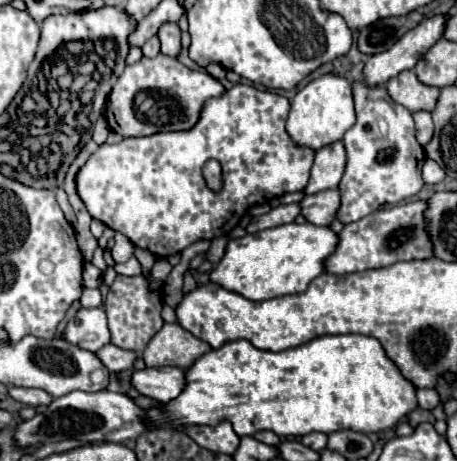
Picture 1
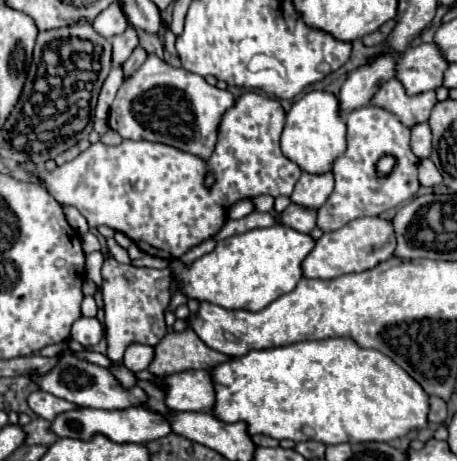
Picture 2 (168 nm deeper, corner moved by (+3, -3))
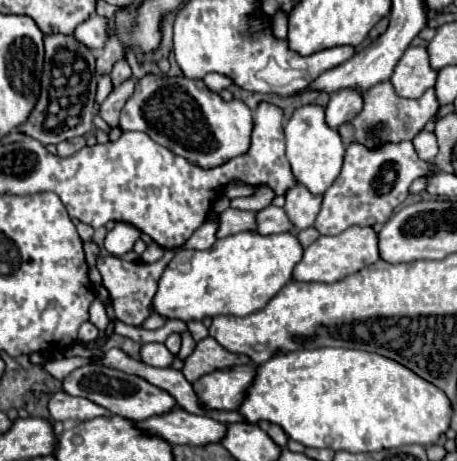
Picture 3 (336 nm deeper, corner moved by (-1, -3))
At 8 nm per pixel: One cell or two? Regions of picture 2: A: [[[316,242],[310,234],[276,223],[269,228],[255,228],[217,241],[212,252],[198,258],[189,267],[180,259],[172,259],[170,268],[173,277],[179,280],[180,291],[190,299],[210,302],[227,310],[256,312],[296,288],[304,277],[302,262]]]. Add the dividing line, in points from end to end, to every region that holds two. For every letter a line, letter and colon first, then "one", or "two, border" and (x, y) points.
A: one

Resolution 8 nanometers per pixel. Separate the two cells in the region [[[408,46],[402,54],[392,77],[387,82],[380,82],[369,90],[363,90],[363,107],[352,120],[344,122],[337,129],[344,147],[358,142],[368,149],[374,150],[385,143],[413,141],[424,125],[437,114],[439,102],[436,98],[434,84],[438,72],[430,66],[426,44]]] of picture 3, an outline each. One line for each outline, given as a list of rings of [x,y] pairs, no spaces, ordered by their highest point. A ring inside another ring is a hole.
[[[426,44],[408,46],[402,54],[390,82],[402,98],[420,98],[428,88],[433,88],[438,72],[430,66]]]
[[[390,81],[380,82],[369,90],[361,92],[363,107],[352,120],[344,122],[337,129],[344,147],[358,142],[368,149],[374,150],[382,147],[385,143],[399,143],[413,141],[419,132],[423,131],[424,125],[437,114],[439,102],[435,90],[428,88],[420,98],[402,98],[396,94]]]

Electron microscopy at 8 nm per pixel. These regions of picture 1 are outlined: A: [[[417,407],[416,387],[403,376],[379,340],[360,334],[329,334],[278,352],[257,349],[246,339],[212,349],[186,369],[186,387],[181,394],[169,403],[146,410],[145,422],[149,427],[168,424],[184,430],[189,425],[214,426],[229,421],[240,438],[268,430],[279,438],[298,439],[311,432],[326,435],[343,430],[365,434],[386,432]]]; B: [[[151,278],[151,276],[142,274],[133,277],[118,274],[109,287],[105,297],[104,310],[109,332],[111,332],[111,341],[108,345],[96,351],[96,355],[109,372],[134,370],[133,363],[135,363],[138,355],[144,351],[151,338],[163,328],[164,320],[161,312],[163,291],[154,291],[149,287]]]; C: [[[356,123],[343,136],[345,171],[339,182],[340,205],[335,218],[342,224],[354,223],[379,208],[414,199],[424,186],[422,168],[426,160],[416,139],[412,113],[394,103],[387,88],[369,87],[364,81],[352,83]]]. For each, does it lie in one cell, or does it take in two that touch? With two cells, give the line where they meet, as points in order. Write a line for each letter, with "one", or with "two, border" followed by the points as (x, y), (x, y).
A: one
B: two, border (110, 341), (113, 345), (135, 350), (139, 353)
C: one

